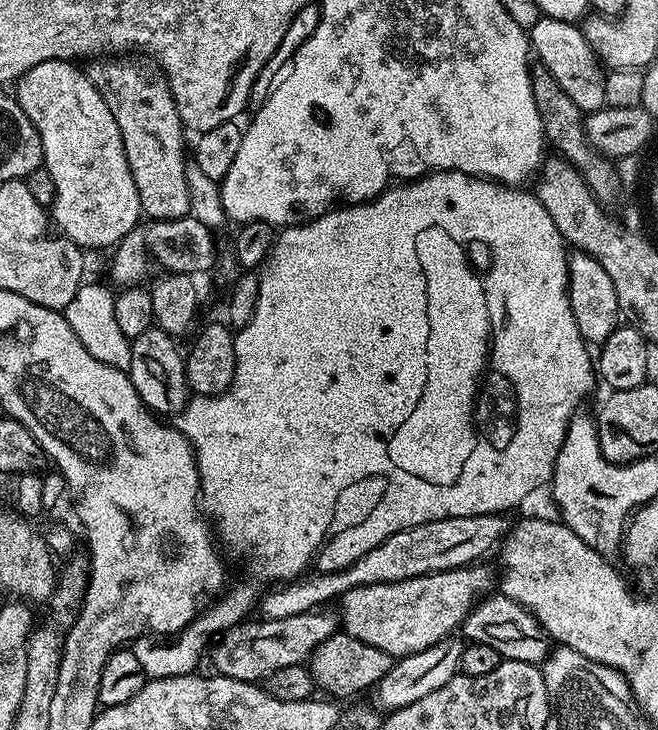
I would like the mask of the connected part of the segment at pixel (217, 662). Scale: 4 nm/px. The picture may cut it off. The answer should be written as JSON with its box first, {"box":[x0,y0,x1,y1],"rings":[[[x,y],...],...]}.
{"box":[211,610,338,682],"rings":[[[313,610],[281,620],[255,618],[234,625],[211,645],[213,669],[226,678],[264,682],[285,666],[304,664],[313,650],[338,630],[337,613],[328,611],[332,610]]]}

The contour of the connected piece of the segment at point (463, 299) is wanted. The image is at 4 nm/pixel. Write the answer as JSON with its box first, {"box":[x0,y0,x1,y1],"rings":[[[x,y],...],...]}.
{"box":[178,172,598,582],"rings":[[[430,172],[426,176],[411,182],[400,182],[395,186],[384,189],[380,195],[372,200],[352,202],[348,208],[340,208],[337,212],[325,211],[317,215],[309,224],[293,223],[285,227],[284,232],[275,237],[272,251],[266,261],[266,267],[259,277],[260,292],[257,294],[257,304],[247,325],[235,333],[236,341],[236,369],[234,370],[234,382],[228,387],[223,396],[197,396],[191,397],[192,401],[179,413],[178,427],[180,433],[192,443],[192,449],[196,451],[196,465],[200,475],[200,494],[203,507],[214,525],[215,535],[219,543],[225,549],[237,552],[248,563],[248,572],[256,580],[272,580],[268,582],[287,582],[299,580],[302,576],[317,572],[337,572],[348,568],[358,558],[374,546],[386,542],[390,534],[398,534],[410,526],[422,526],[422,522],[434,522],[442,518],[462,518],[474,514],[507,513],[507,508],[516,508],[531,492],[536,492],[540,487],[547,485],[552,479],[552,472],[556,468],[558,450],[562,450],[568,423],[577,415],[580,403],[588,396],[592,383],[597,383],[598,376],[594,371],[594,360],[588,357],[589,345],[582,338],[578,330],[578,322],[574,320],[574,310],[570,310],[570,298],[568,297],[568,258],[569,249],[566,247],[558,226],[554,226],[554,218],[546,214],[546,206],[531,191],[521,190],[516,186],[498,184],[494,180],[485,180],[479,176],[471,176],[465,172]]]}

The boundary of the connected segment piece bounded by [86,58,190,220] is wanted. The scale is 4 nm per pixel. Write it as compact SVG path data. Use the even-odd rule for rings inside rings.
M96 58L89 64L92 65L87 65L87 74L94 82L98 94L102 94L102 102L106 102L106 106L110 106L110 114L114 114L114 122L118 122L118 130L122 130L122 146L126 150L126 162L130 162L130 172L134 174L134 184L138 186L141 213L149 220L177 220L178 218L189 215L190 186L186 182L186 170L184 169L186 157L184 157L183 152L186 129L182 121L180 121L178 108L172 97L172 92L168 88L168 81L164 79L159 71L153 70L153 72L151 72L146 65L139 64L136 58Z

